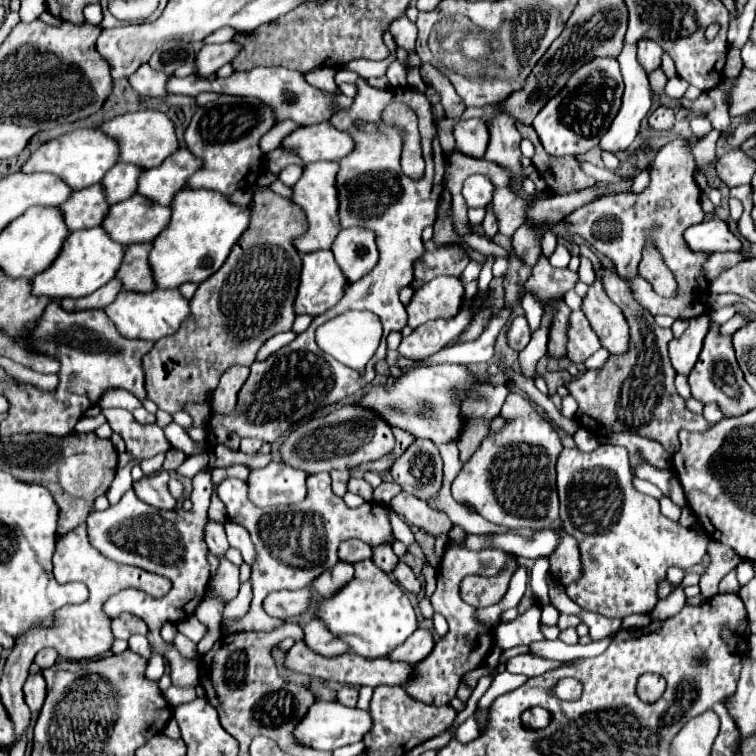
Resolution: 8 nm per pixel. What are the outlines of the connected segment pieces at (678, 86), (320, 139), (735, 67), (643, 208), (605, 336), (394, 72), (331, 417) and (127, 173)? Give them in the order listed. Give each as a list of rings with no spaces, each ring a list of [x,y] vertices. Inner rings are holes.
[[[675,76],[668,79],[664,93],[671,98],[680,99],[688,87],[689,83],[687,83],[687,81],[681,79],[679,76]]]
[[[325,121],[295,129],[281,141],[281,147],[307,165],[315,161],[339,161],[353,149],[353,139],[349,133],[337,131],[329,121]]]
[[[729,51],[727,63],[725,63],[725,71],[723,71],[725,77],[729,77],[731,81],[737,79],[741,67],[743,67],[743,61],[741,61],[741,57],[739,57],[739,51]]]
[[[673,139],[667,145],[663,145],[655,159],[647,163],[647,173],[649,173],[649,185],[641,193],[617,193],[609,195],[597,201],[591,201],[579,209],[575,209],[569,215],[569,231],[581,235],[589,245],[593,245],[599,253],[609,257],[625,277],[625,281],[631,287],[631,293],[635,301],[647,309],[653,317],[655,315],[669,315],[673,319],[691,319],[697,315],[703,315],[707,307],[707,281],[703,279],[703,263],[709,257],[707,253],[693,253],[685,247],[683,243],[683,231],[689,225],[701,223],[705,213],[701,211],[699,197],[701,189],[697,187],[693,179],[693,159],[689,157],[685,149],[683,139]],[[653,227],[659,227],[653,231]],[[645,239],[653,239],[655,245],[659,247],[665,265],[671,269],[679,291],[673,297],[659,297],[651,283],[647,283],[643,277],[637,273],[637,265],[641,261],[641,249]],[[697,285],[697,297],[693,297]]]
[[[597,275],[593,285],[589,285],[587,297],[581,305],[585,317],[589,319],[593,331],[597,333],[601,345],[609,353],[627,351],[629,343],[629,325],[621,313],[621,309],[607,297],[601,277]]]
[[[397,61],[389,65],[389,69],[387,69],[387,79],[389,79],[391,87],[405,87],[405,85],[407,85],[407,83],[405,83],[405,69],[403,69]]]
[[[349,405],[329,413],[327,417],[307,421],[293,429],[281,445],[281,455],[285,463],[303,469],[305,473],[319,473],[331,469],[353,469],[361,463],[377,461],[383,455],[391,453],[393,447],[393,431],[389,425],[385,425],[385,421],[381,421],[381,417],[377,417],[377,413]]]
[[[117,163],[113,165],[113,169],[109,169],[109,173],[105,173],[101,187],[105,189],[105,199],[109,201],[109,205],[125,201],[135,193],[139,173],[141,169],[129,163]]]

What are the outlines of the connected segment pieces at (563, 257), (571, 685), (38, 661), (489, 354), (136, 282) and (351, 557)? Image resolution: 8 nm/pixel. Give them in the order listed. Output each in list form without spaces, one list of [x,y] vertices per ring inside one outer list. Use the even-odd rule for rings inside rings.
[[[557,245],[557,249],[549,257],[549,261],[551,261],[553,267],[567,267],[569,259],[571,259],[571,251],[565,245]]]
[[[565,678],[561,679],[555,687],[553,687],[553,695],[563,699],[563,701],[577,701],[577,697],[581,697],[583,686],[577,679]]]
[[[43,649],[35,655],[35,665],[41,667],[41,669],[51,667],[55,661],[57,661],[57,651],[55,649]]]
[[[503,307],[499,311],[499,315],[493,317],[493,321],[481,333],[479,339],[475,339],[471,343],[461,343],[461,345],[453,345],[449,349],[443,349],[437,355],[421,361],[421,365],[437,365],[437,363],[489,363],[493,359],[495,337],[497,337],[499,329],[503,327],[503,323],[507,319],[509,319],[509,315],[507,315],[507,309]]]
[[[135,243],[125,247],[125,261],[117,271],[117,277],[123,285],[123,291],[151,291],[155,289],[151,269],[147,263],[151,243]]]
[[[349,539],[339,545],[339,557],[349,563],[357,563],[359,559],[371,557],[371,549],[369,549],[369,545],[365,545],[359,539]]]

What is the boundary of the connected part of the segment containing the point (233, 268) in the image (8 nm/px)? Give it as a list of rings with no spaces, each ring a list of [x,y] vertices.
[[[257,185],[251,187],[253,201],[249,207],[251,219],[249,229],[241,235],[241,241],[233,245],[225,265],[213,277],[203,281],[197,287],[197,293],[189,301],[191,315],[181,323],[177,333],[163,337],[153,345],[153,349],[143,357],[143,373],[145,373],[145,391],[147,397],[163,411],[175,413],[187,401],[207,403],[205,393],[217,387],[219,377],[231,365],[251,365],[255,361],[257,349],[275,333],[291,331],[295,313],[293,313],[293,299],[297,293],[299,283],[299,269],[301,257],[297,255],[291,239],[301,235],[307,229],[307,221],[303,211],[285,197],[275,195],[269,187],[261,189]]]

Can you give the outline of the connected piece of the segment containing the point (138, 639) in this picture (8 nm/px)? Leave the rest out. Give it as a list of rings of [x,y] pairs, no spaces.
[[[132,635],[129,638],[129,649],[143,655],[145,659],[151,657],[151,649],[149,649],[149,643],[147,643],[146,636],[143,635]]]

